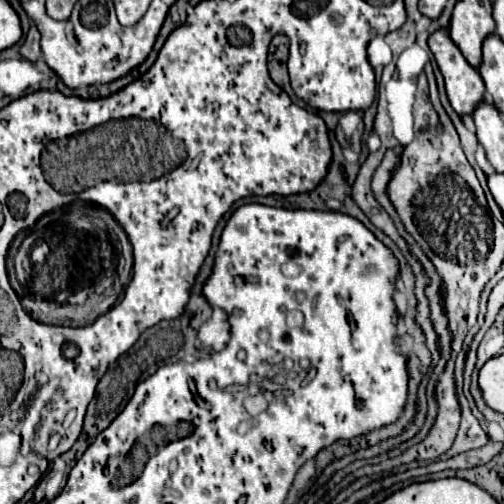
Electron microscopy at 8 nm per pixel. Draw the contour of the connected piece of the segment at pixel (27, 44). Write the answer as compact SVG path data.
M31 26L31 30L29 30L29 34L27 34L27 38L25 38L25 42L23 42L23 46L21 46L21 56L25 58L25 60L29 60L29 62L37 62L39 58L41 58L41 46L39 46L39 32L37 32L37 28L35 26Z

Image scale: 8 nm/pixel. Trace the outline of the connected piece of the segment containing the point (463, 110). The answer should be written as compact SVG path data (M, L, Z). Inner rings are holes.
M437 30L429 38L429 48L445 78L445 88L453 110L459 116L473 114L485 98L485 84L479 72L465 60L445 30Z

